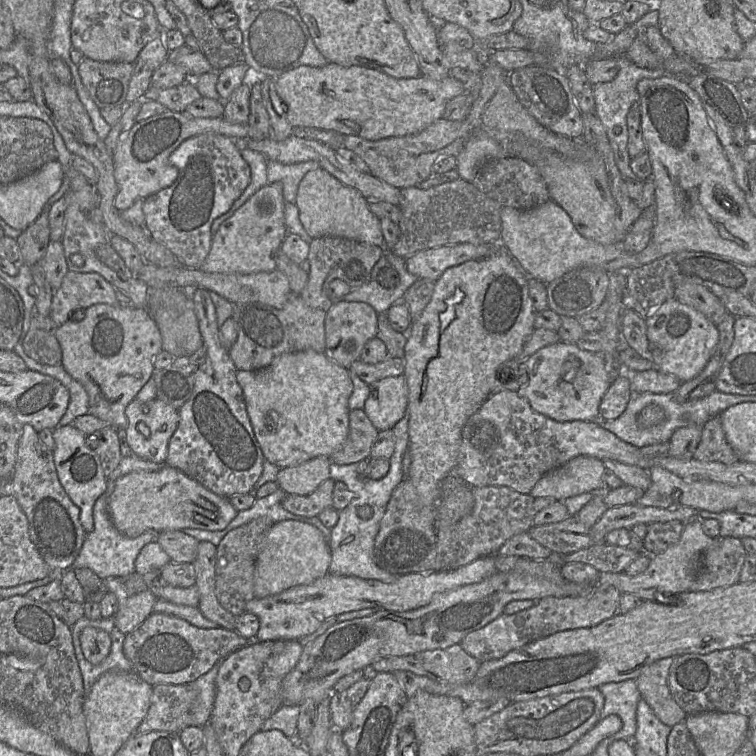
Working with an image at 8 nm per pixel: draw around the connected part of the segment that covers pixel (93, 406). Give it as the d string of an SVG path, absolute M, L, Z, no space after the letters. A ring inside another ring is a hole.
M94 304L85 310L76 310L73 312L72 319L66 321L62 325L58 326L55 331L55 337L60 344L62 351L61 366L65 371L76 381L78 381L85 389L88 400L89 408L88 413L108 422L117 431L124 431L127 426L127 418L125 416L125 409L127 405L135 399L135 396L139 390L147 383L154 372L153 360L155 356L162 350L162 338L158 330L158 327L154 320L151 318L149 311L146 308L137 308L134 306L111 306L108 304Z

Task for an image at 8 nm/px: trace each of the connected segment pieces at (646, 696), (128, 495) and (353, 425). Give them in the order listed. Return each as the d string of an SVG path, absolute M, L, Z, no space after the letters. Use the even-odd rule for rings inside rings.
M674 657L660 659L644 668L635 679L642 698L656 717L670 727L685 720L687 716L672 697L668 687L669 670L673 661Z
M167 464L157 471L134 471L118 478L108 499L108 512L118 531L130 538L148 530L223 530L238 513L228 498L211 492Z
M364 409L350 410L347 438L343 445L330 456L330 461L345 465L369 458L378 433Z

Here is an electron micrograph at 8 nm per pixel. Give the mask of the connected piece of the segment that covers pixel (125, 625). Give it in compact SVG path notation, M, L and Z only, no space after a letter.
M150 589L131 595L113 616L114 628L124 634L132 632L153 613L156 601L157 597Z

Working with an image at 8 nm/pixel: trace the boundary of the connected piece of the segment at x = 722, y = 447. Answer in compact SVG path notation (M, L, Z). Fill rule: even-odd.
M720 416L710 418L702 428L701 440L693 454L699 461L733 464L739 461L727 441Z

